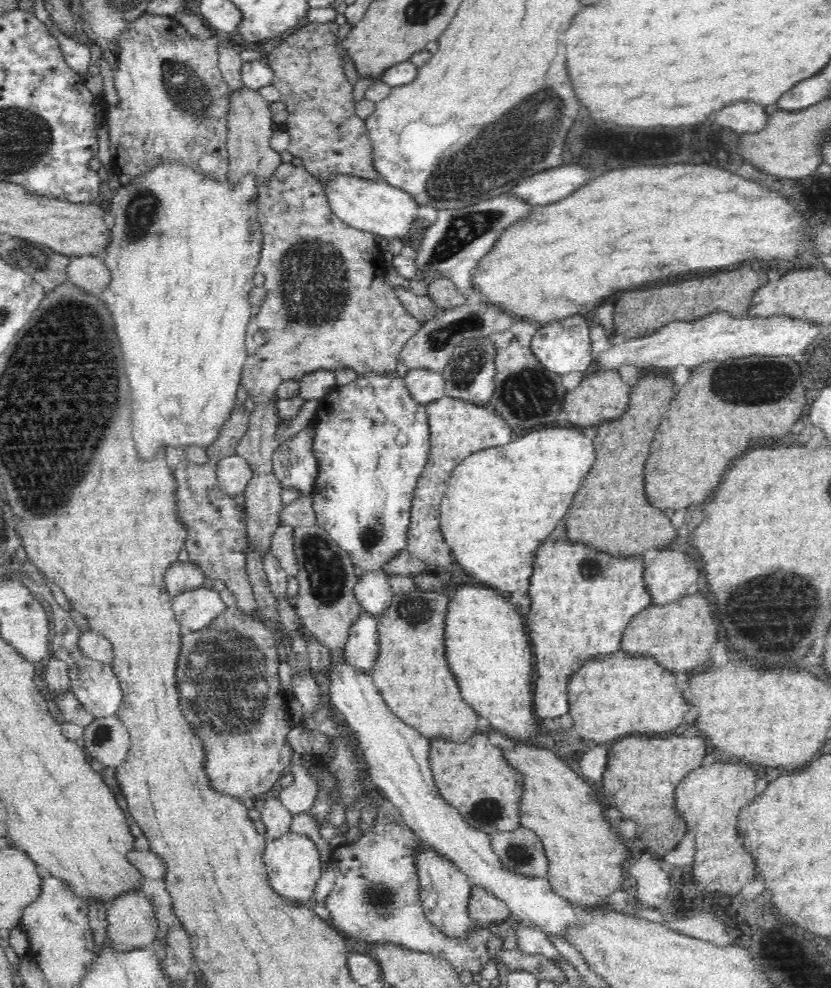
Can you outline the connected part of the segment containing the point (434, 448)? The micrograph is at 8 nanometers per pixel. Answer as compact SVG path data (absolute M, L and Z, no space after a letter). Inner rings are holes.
M444 395L425 406L430 429L430 448L423 472L417 482L410 512L407 549L413 557L428 565L450 569L452 551L441 532L440 505L452 472L470 453L490 446L502 446L510 442L512 430L506 419L485 407L476 406L458 398Z

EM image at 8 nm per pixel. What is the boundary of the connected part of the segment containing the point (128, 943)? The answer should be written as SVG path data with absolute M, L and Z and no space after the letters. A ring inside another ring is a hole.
M128 892L107 905L107 936L114 952L132 952L153 946L158 920L154 905L143 892Z

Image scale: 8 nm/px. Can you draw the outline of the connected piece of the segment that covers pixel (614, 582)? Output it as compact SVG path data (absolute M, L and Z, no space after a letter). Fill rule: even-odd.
M546 538L538 550L532 586L530 586L530 610L526 614L530 642L534 644L538 678L535 682L534 705L539 719L558 718L569 713L568 682L572 674L594 655L602 652L616 652L621 648L627 624L635 614L648 608L652 603L652 593L644 581L642 554L632 556L612 556L608 552L596 550L584 542L572 542L570 538Z

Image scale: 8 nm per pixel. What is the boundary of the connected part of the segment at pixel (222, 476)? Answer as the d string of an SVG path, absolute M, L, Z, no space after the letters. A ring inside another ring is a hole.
M238 454L220 460L217 466L218 485L234 499L243 499L253 477L252 465L248 463L246 457Z

